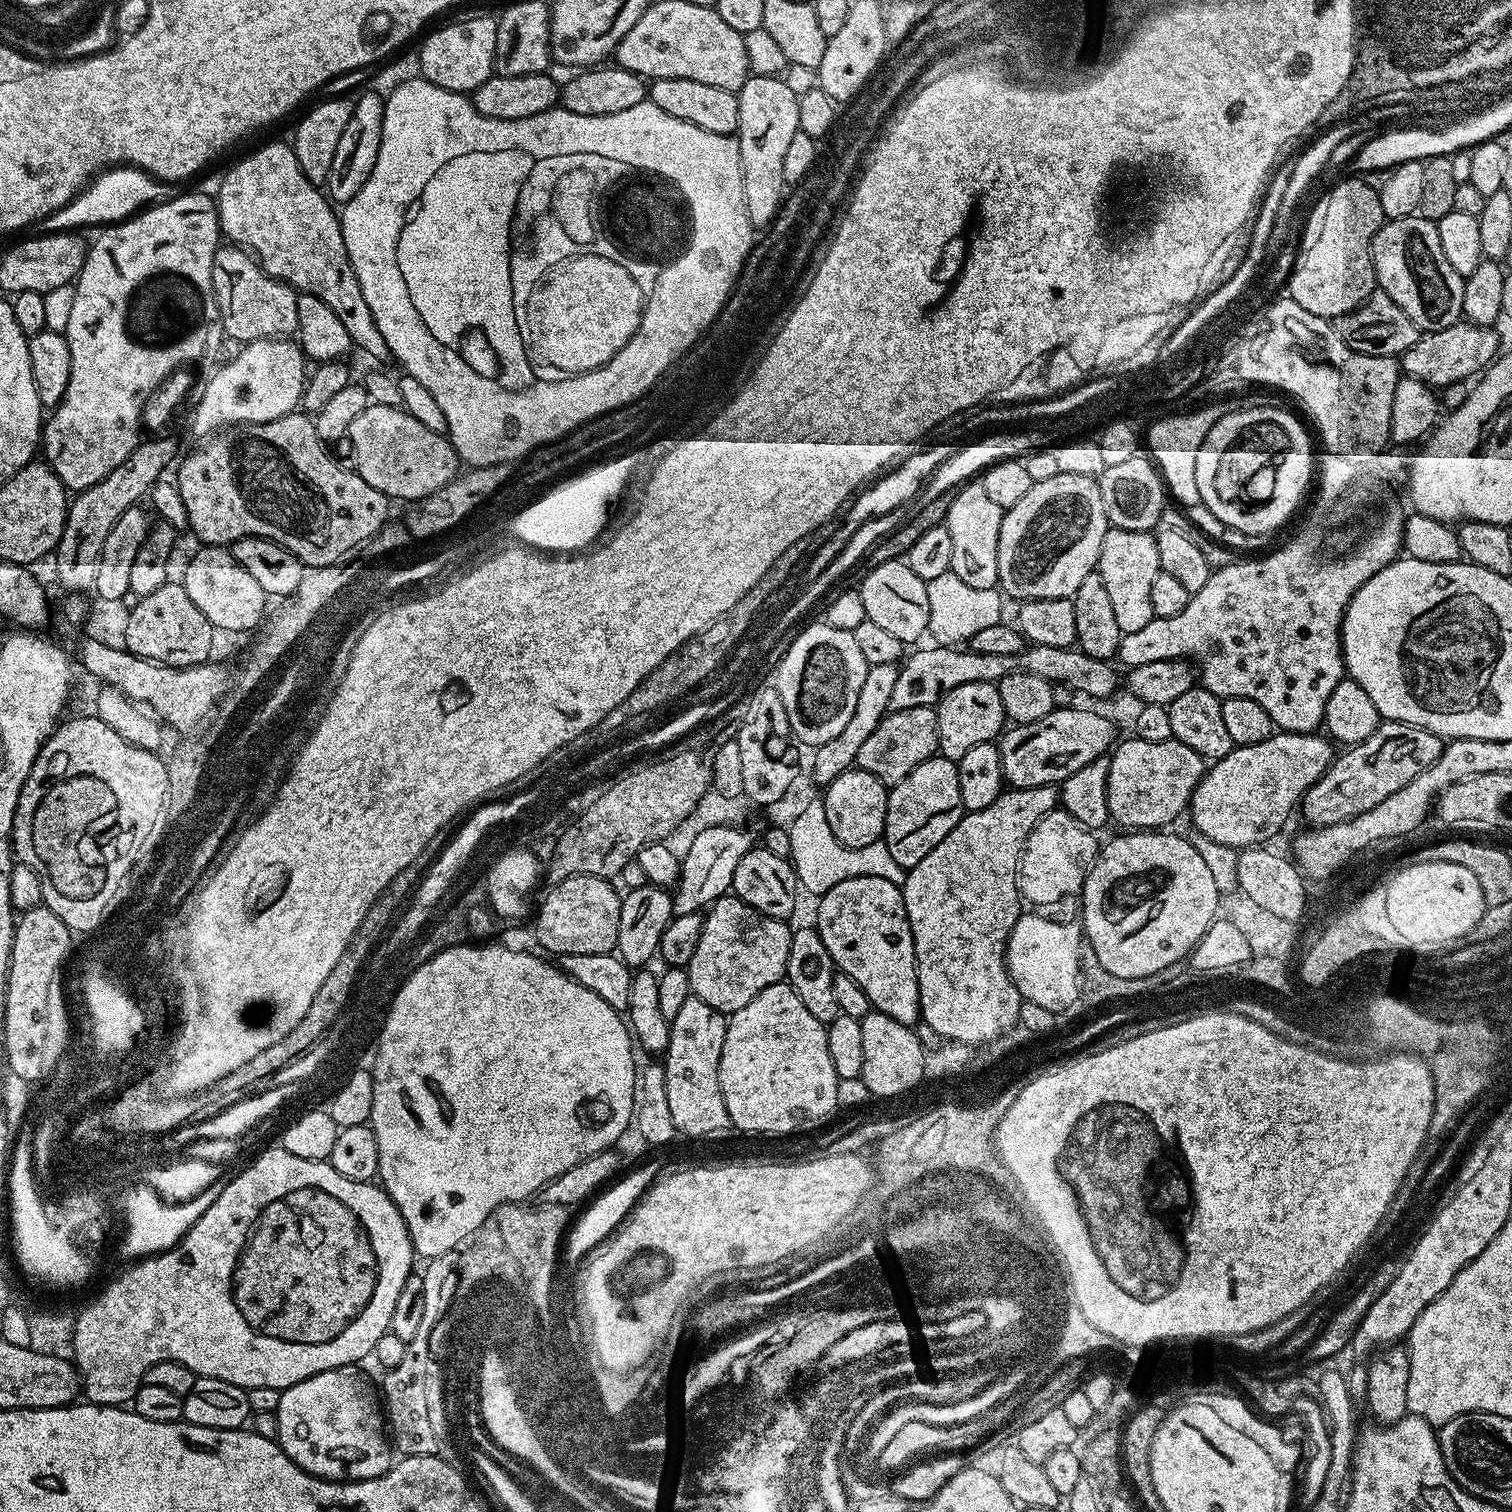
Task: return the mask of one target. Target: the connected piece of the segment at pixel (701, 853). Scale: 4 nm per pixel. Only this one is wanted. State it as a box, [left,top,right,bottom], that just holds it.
[671,824,753,915]

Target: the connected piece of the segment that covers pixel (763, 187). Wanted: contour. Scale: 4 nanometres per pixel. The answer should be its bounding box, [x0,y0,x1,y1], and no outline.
[738,75,800,229]

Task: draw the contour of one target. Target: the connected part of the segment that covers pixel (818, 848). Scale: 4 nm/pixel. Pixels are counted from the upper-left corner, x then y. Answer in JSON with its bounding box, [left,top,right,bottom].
[789,798,906,898]

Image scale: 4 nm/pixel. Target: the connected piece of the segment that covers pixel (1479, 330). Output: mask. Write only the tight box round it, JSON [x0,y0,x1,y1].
[1398,322,1501,390]

